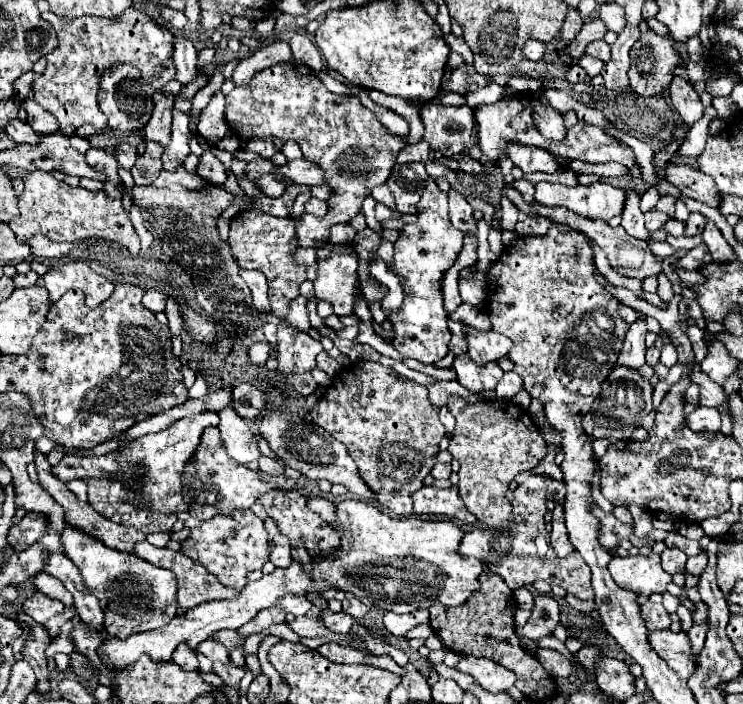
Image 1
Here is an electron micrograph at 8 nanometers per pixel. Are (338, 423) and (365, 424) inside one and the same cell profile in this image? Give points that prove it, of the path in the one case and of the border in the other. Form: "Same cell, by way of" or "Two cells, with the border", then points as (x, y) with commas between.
Same cell, by way of (353, 427)

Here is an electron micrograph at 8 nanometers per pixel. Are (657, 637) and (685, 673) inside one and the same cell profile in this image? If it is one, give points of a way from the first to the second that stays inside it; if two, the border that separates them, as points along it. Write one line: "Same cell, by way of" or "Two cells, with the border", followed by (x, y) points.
Same cell, by way of (674, 656)

